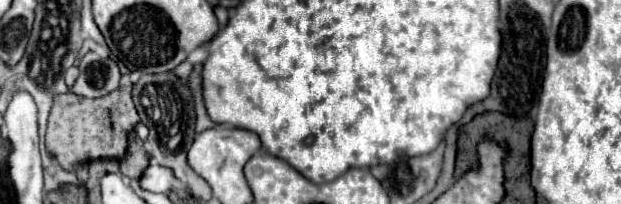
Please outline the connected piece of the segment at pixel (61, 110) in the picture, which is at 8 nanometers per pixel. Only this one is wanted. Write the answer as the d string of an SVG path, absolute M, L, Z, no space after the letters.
M121 76L119 88L101 98L83 98L71 92L53 98L53 110L49 116L45 144L49 154L53 154L65 170L73 170L77 162L91 162L97 158L123 158L127 150L127 132L139 122L133 98L131 80Z

